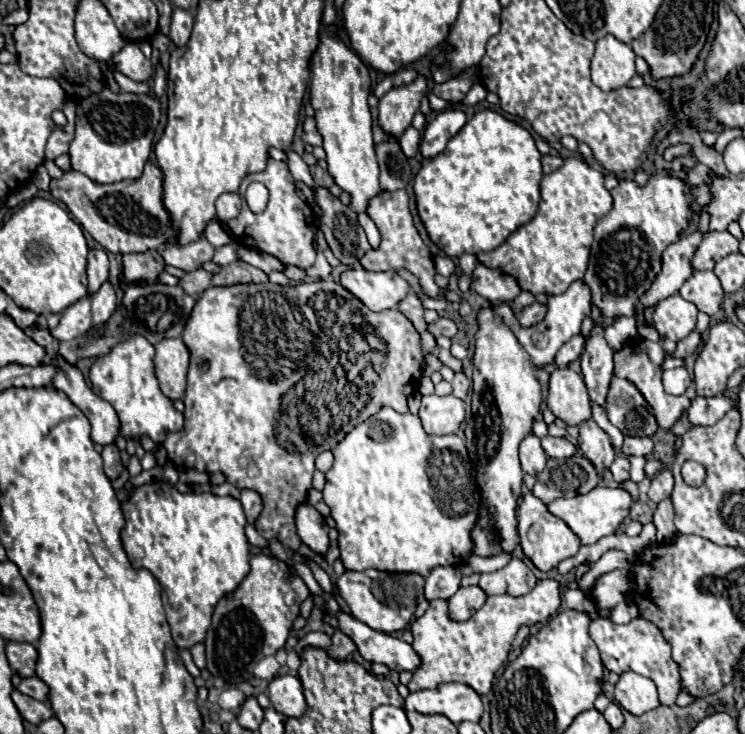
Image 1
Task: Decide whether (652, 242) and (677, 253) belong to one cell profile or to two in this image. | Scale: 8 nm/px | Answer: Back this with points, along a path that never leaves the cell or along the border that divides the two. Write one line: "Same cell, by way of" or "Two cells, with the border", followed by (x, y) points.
Two cells, with the border (651, 285), (660, 273), (664, 250), (667, 250), (667, 247), (676, 242), (678, 238), (681, 238), (684, 233)

